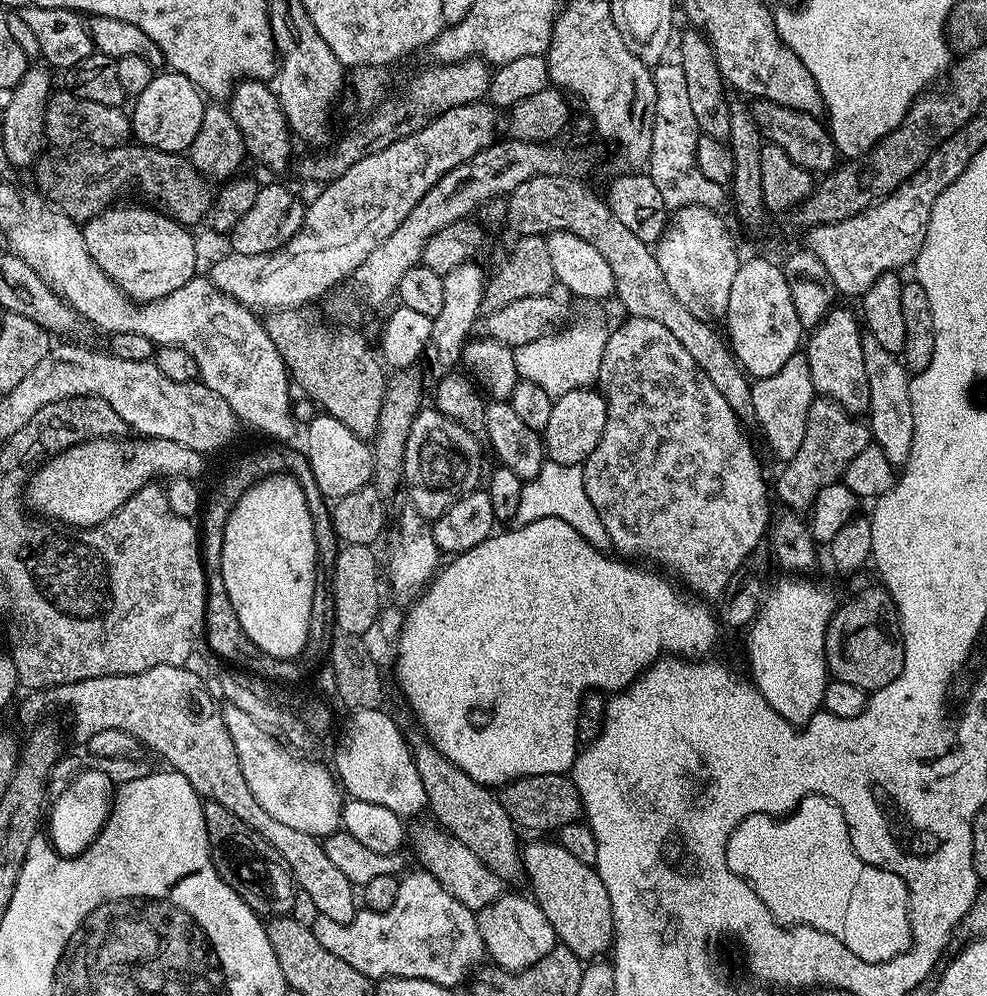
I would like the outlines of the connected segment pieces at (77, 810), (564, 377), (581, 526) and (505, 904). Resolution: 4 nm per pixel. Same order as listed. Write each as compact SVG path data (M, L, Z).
M85 770L53 799L46 818L46 832L50 834L51 848L64 857L80 856L100 835L112 810L116 785L102 771Z
M596 312L582 317L581 320L575 320L553 332L551 336L543 336L534 342L526 342L526 346L514 349L514 362L520 379L537 383L552 398L570 390L595 385L600 375L609 325L604 325L603 318Z
M548 460L537 476L524 481L522 486L522 498L518 501L515 523L517 525L529 524L542 518L562 518L569 526L574 526L590 546L601 550L612 548L610 534L606 534L606 526L602 526L602 518L598 518L598 510L586 498L586 486L584 485L584 469L581 465L566 466L553 460Z
M502 894L490 906L476 912L478 930L482 934L485 953L492 956L491 963L509 972L521 972L534 966L540 959L546 957L550 950L557 946L554 926L550 926L550 918L540 909L535 900L524 896L508 896Z

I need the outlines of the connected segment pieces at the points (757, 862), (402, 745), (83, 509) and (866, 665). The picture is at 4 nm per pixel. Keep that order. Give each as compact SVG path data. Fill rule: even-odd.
M807 796L791 812L781 816L750 814L726 842L726 862L762 898L766 910L785 926L822 930L842 942L868 964L884 964L912 946L912 909L908 883L885 868L864 864L856 856L844 827L844 815L829 796Z
M383 707L358 709L344 724L336 744L335 775L343 791L353 800L375 802L405 818L425 811L428 799L422 790L422 778L414 766L412 749L405 733L383 712Z
M103 436L97 440L87 440L84 444L75 444L66 450L48 457L43 464L28 478L26 485L26 504L33 513L47 518L60 526L89 528L95 524L103 524L106 518L114 515L129 496L140 490L142 486L151 484L156 476L175 478L187 475L188 479L199 481L204 472L205 453L195 452L178 442L170 442L166 438L109 438Z
M875 587L858 593L853 600L848 600L845 604L843 601L832 613L832 618L828 622L828 632L824 636L824 657L828 663L829 673L837 680L850 682L850 686L858 686L865 694L877 692L882 686L890 686L890 682L894 682L894 678L902 674L904 661L904 646L896 633L898 628L896 604L892 601L887 588Z

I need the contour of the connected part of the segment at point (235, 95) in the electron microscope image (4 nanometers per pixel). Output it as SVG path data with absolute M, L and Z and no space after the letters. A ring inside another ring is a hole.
M242 80L232 89L226 101L229 114L234 118L244 139L247 155L252 156L264 168L272 172L289 171L293 163L292 144L294 137L289 129L288 120L280 109L280 99L263 80Z

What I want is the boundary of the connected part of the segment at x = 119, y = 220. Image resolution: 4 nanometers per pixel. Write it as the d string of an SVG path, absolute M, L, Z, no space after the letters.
M117 203L83 225L91 258L133 302L157 300L186 286L197 275L196 240L188 233L191 231L155 207L124 203Z

